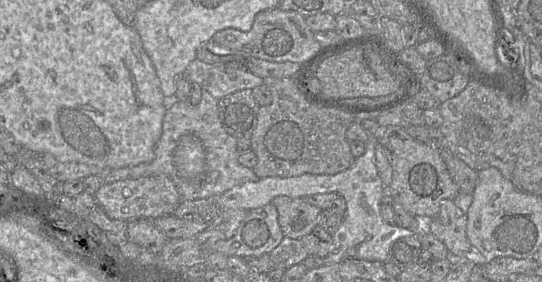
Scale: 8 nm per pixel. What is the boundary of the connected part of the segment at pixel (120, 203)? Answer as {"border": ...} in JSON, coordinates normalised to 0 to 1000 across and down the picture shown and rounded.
{"border":[[[280,621],[253,635],[231,635],[188,652],[175,709],[203,777],[238,787],[242,780],[286,777],[315,762],[334,720],[330,681],[319,642],[304,621]]]}

